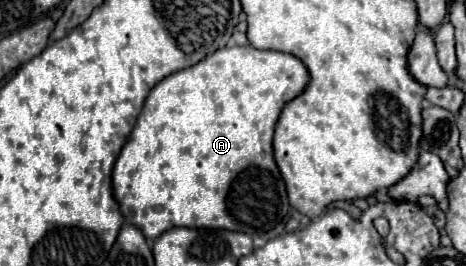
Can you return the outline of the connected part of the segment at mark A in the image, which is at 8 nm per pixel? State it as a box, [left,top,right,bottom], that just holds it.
[112,46,308,240]

